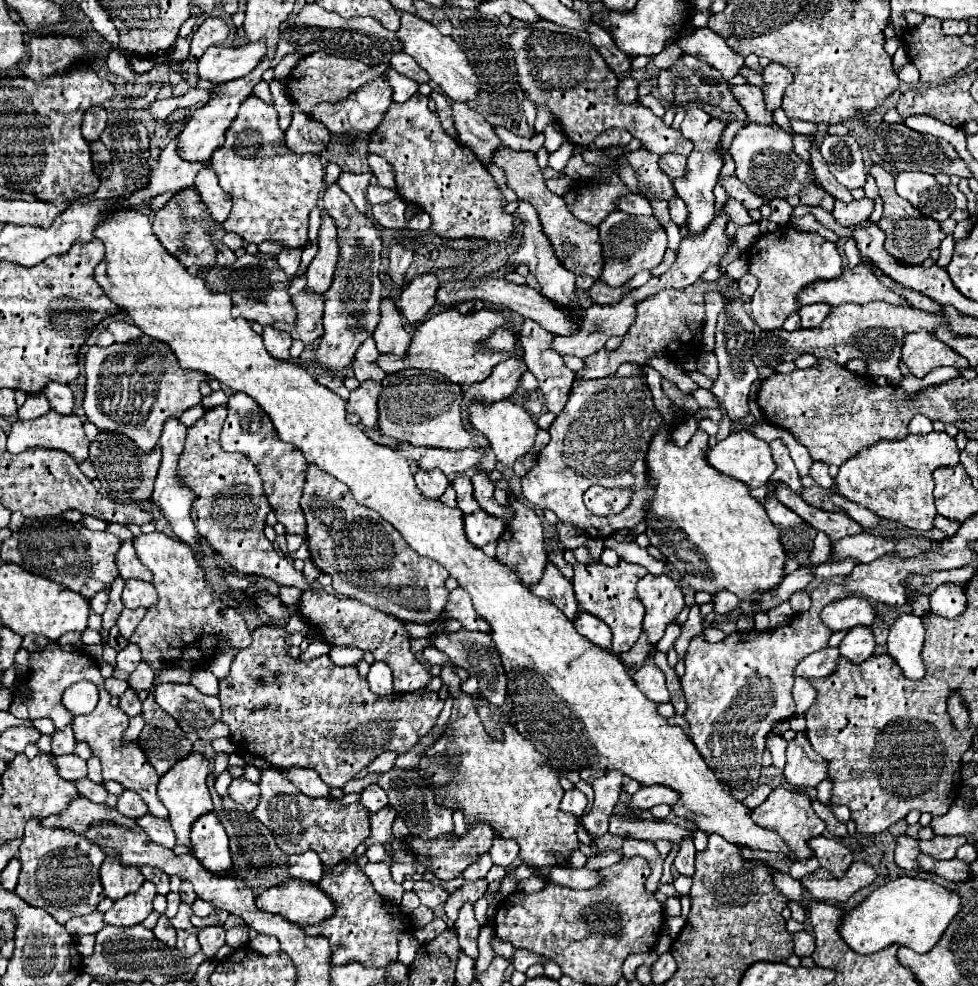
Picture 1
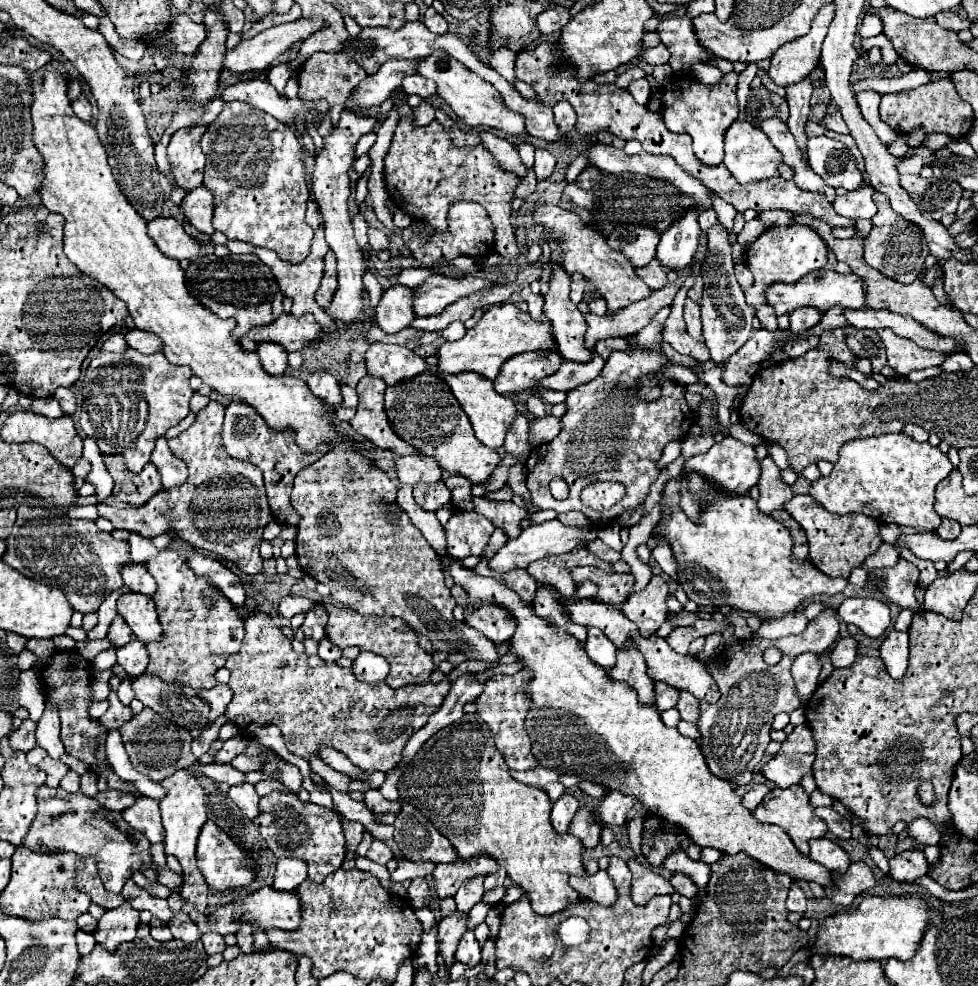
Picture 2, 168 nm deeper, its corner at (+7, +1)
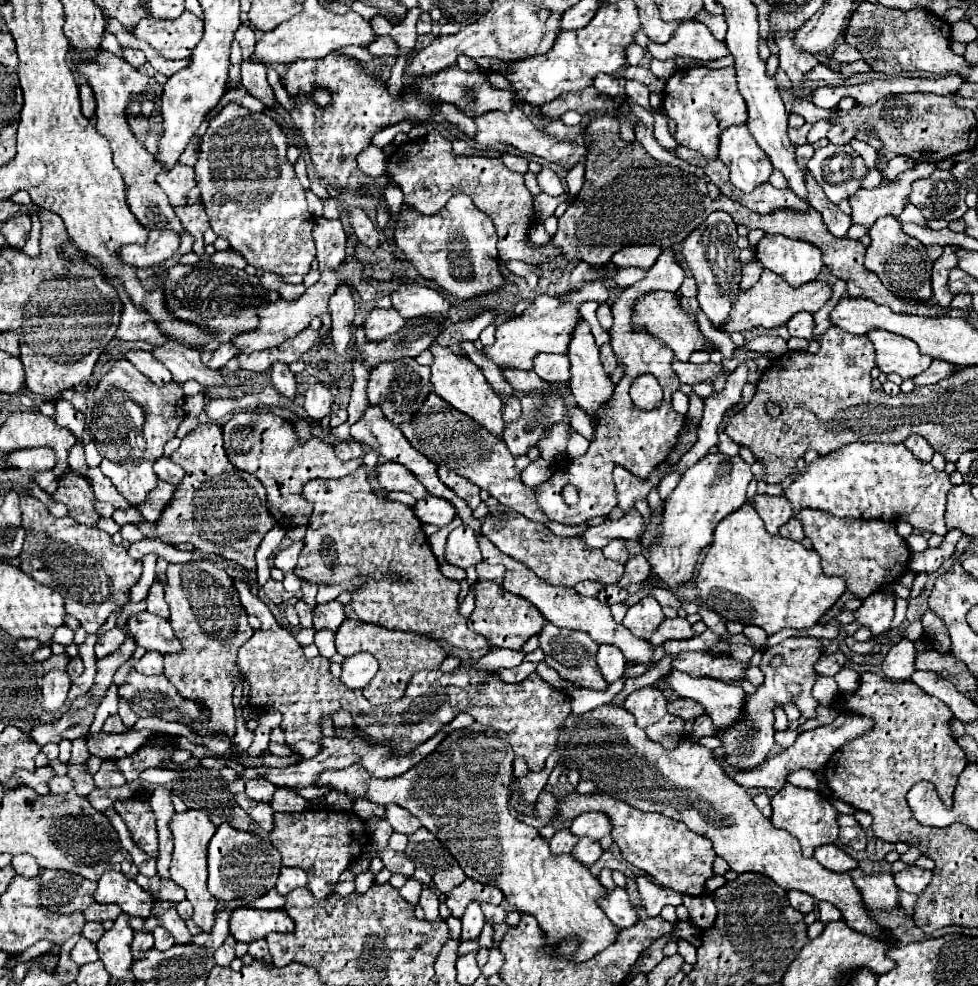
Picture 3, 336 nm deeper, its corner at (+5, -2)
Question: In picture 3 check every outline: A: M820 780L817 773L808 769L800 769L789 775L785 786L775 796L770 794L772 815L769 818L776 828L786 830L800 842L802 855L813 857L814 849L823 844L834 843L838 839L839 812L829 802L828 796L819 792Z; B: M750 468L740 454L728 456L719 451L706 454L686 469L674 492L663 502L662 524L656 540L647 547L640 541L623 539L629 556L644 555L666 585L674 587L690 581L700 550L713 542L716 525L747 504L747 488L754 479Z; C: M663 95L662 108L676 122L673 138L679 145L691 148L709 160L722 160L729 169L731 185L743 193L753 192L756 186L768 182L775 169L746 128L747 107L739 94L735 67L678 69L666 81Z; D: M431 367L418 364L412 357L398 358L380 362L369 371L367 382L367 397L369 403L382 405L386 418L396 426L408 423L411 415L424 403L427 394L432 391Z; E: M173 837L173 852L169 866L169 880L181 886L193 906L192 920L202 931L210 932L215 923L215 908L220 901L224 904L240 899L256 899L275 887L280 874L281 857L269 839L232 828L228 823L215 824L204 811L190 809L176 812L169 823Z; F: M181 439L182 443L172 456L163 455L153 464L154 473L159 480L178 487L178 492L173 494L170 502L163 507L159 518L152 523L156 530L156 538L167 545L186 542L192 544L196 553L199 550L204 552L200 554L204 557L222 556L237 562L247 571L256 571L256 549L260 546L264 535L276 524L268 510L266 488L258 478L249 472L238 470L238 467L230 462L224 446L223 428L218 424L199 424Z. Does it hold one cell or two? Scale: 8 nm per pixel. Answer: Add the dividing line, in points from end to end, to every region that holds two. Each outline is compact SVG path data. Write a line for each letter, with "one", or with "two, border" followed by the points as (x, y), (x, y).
A: two, border (787, 783), (792, 783), (806, 789), (817, 790)
B: one
C: two, border (744, 125), (732, 124), (719, 134), (718, 157)
D: one
E: two, border (217, 824), (206, 846), (206, 887), (219, 901)
F: two, border (170, 457), (184, 471), (178, 487)

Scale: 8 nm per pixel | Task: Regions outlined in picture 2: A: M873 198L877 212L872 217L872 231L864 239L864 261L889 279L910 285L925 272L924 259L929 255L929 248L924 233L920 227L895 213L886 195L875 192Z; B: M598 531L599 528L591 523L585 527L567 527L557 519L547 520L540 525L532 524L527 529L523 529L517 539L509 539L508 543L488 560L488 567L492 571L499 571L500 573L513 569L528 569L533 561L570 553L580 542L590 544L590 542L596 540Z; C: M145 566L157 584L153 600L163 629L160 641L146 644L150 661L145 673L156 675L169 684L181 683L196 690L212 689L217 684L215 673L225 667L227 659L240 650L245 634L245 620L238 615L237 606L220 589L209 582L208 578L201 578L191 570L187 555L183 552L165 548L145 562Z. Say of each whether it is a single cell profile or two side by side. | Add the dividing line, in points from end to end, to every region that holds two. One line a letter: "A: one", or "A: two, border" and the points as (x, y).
A: one
B: one
C: one

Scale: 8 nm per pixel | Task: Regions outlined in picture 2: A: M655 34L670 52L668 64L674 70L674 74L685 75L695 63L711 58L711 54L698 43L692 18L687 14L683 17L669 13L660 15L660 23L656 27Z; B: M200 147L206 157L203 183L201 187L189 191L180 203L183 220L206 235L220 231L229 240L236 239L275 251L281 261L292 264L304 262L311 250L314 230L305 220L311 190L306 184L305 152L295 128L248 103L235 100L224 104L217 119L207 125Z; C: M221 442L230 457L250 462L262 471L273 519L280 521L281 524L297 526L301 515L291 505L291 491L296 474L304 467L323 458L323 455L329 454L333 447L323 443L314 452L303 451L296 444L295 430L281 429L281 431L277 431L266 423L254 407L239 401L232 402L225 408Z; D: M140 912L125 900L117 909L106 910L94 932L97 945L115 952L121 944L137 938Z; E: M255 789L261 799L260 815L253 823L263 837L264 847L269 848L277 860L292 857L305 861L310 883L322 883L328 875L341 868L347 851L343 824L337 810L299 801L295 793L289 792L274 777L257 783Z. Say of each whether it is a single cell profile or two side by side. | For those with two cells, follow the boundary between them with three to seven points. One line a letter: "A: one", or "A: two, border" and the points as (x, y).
A: one
B: two, border (201, 187), (203, 186), (207, 189), (213, 198), (212, 225), (215, 230)
C: one
D: one
E: two, border (288, 792), (274, 790), (260, 797)

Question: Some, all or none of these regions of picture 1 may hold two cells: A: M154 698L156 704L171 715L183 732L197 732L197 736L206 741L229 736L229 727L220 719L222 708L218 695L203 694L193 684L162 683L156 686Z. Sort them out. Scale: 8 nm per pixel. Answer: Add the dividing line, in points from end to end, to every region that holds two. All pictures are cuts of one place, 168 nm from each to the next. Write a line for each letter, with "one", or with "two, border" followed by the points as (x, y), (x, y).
A: one

